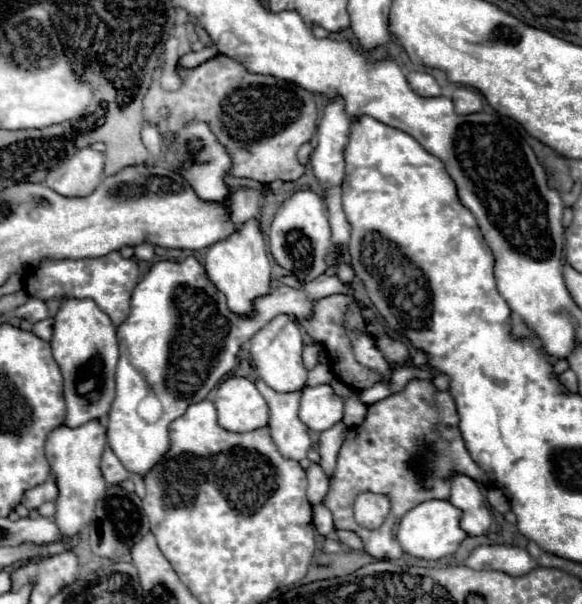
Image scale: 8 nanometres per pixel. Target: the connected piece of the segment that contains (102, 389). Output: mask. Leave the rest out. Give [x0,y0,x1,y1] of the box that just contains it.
[50,297,118,427]

